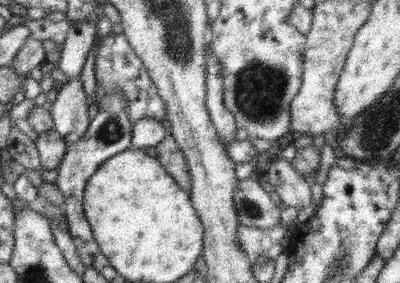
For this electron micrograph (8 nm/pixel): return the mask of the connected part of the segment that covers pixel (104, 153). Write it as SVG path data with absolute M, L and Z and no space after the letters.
M98 88L100 101L98 103L99 112L89 123L88 129L79 139L78 143L68 145L66 155L63 155L61 164L57 167L58 174L55 186L58 187L60 193L64 196L63 213L68 223L68 233L70 234L76 251L80 256L81 263L85 267L90 267L94 259L100 255L97 241L94 239L94 233L90 228L90 223L85 218L83 212L83 195L86 187L87 179L94 175L94 172L107 159L114 157L117 153L132 148L131 135L132 123L128 119L126 113L127 103L126 96L122 94L122 90L116 90L106 94Z

